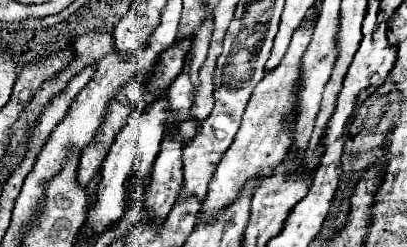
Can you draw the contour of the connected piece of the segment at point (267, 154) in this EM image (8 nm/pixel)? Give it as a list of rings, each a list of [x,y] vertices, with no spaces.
[[[310,22],[300,26],[294,32],[288,52],[282,58],[282,62],[274,70],[268,70],[266,76],[254,88],[250,102],[246,106],[246,112],[242,116],[238,134],[234,136],[234,142],[226,150],[226,154],[224,154],[222,162],[218,164],[218,170],[210,182],[208,198],[198,212],[198,220],[208,220],[208,218],[222,214],[222,210],[226,210],[226,206],[230,206],[230,202],[234,202],[234,198],[238,198],[238,194],[242,194],[242,190],[246,188],[246,182],[250,182],[250,180],[262,182],[262,178],[268,178],[274,172],[274,166],[278,166],[278,162],[282,162],[282,158],[286,156],[286,150],[290,148],[292,140],[290,140],[290,134],[286,132],[286,126],[282,126],[282,122],[294,114],[294,100],[296,100],[294,86],[298,84],[300,60],[302,60],[306,46],[310,44],[312,30],[314,30],[314,26]]]

